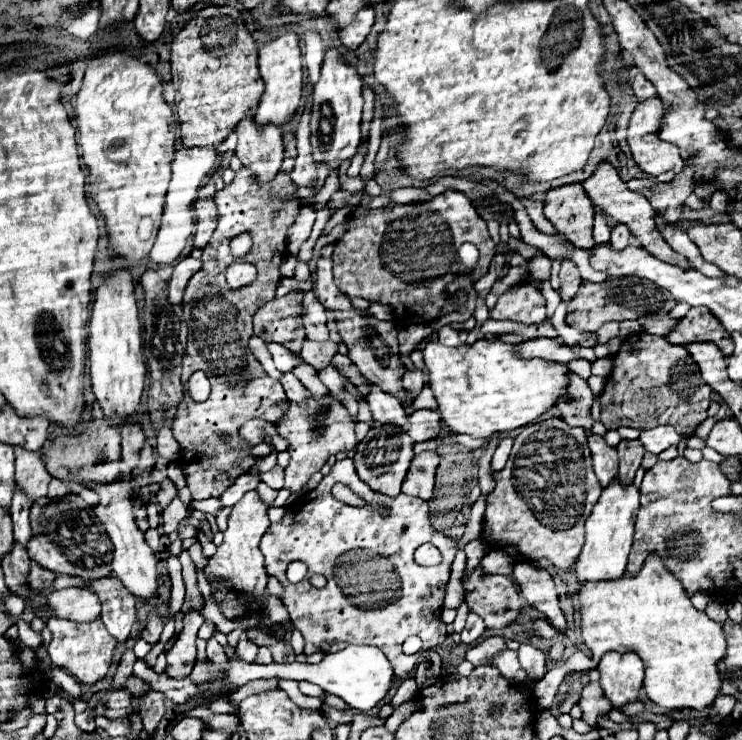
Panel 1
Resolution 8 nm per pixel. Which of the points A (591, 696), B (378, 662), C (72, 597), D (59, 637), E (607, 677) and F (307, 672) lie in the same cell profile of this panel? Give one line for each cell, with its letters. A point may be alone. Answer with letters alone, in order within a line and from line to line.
A
B F
C
D
E

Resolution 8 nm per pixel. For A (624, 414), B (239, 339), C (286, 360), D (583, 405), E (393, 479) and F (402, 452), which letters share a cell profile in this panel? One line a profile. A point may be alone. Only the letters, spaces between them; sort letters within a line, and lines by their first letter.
A
B
C
D
E F

